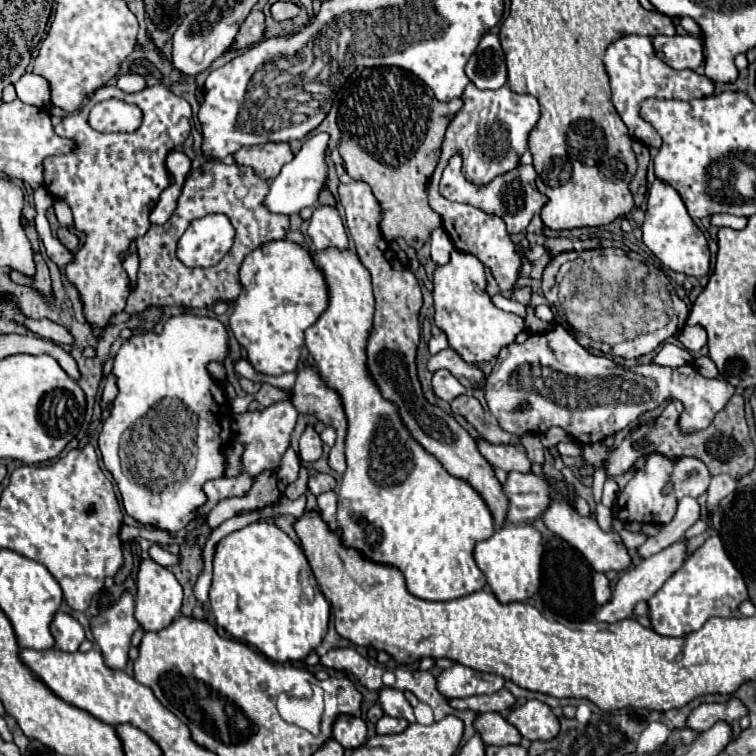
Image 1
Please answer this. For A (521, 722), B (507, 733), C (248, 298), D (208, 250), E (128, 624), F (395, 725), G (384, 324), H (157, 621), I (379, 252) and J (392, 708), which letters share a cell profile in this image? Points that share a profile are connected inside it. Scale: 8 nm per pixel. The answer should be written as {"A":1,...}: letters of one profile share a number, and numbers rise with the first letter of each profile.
{"A":1,"B":2,"C":3,"D":4,"E":5,"F":6,"G":7,"H":8,"I":7,"J":9}

